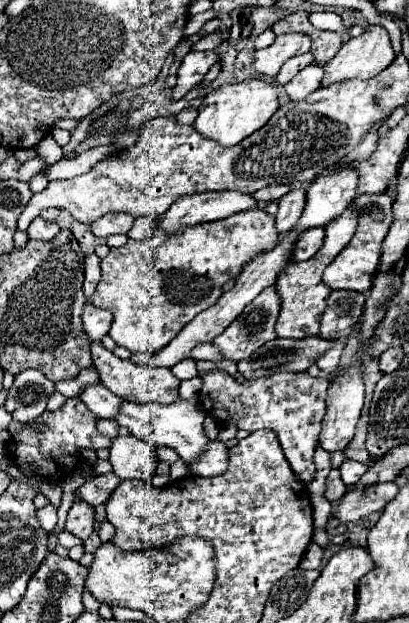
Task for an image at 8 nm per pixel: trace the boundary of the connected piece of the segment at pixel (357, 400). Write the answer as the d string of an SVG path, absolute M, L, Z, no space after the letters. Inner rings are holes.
M356 362L352 368L346 372L338 374L332 384L328 386L328 398L326 398L326 416L324 416L324 428L320 434L320 446L326 452L336 452L336 450L346 450L354 436L354 428L358 422L358 416L362 412L364 404L364 384L362 384L362 374L360 374L360 364Z

